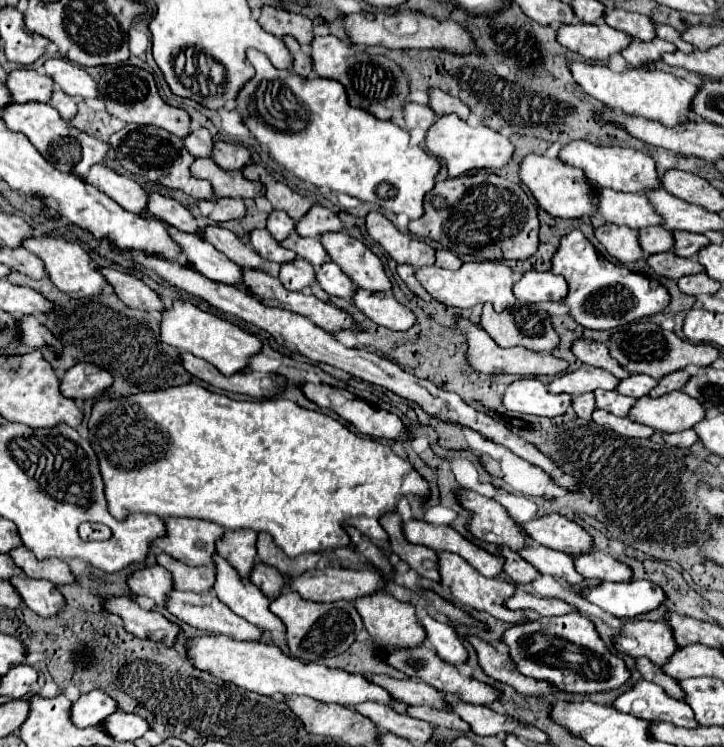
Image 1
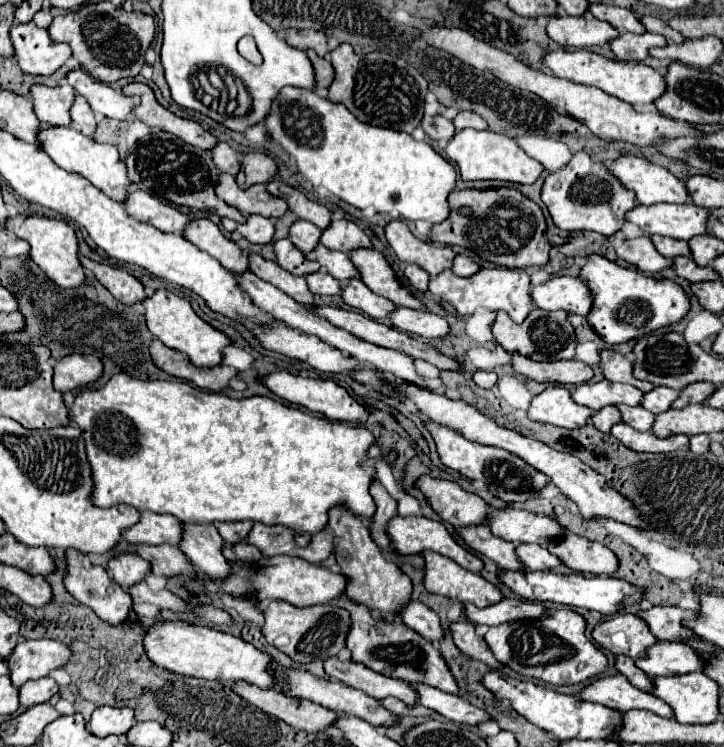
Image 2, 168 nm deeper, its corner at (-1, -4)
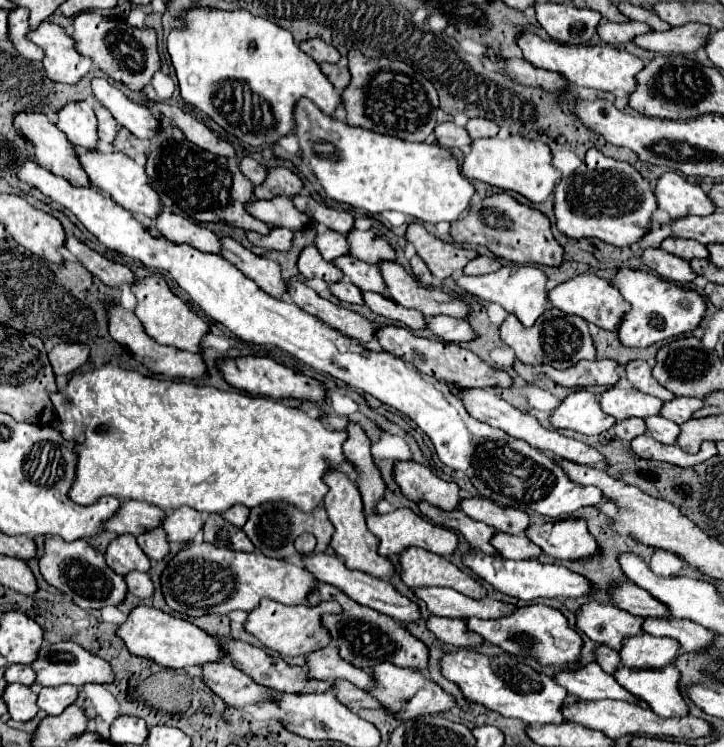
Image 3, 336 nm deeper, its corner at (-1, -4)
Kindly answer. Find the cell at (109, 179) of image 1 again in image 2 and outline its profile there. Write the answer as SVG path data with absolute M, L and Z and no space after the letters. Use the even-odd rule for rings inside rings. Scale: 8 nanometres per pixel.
M145 191L129 193L129 199L123 203L127 213L143 223L151 223L153 227L167 231L167 233L183 233L189 217L179 213L177 209L161 203L159 199L151 197Z

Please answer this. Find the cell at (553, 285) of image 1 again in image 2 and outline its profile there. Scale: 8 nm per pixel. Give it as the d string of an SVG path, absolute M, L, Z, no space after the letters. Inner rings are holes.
M553 277L543 285L535 285L531 297L545 311L565 309L583 317L591 311L591 291L579 277Z

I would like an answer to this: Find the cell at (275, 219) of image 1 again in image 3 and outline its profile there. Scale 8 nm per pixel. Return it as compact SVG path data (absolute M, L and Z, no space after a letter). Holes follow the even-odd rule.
M331 229L325 233L317 233L313 245L319 249L319 253L323 255L325 261L331 261L331 259L347 253L347 241L343 239L341 233L331 231Z

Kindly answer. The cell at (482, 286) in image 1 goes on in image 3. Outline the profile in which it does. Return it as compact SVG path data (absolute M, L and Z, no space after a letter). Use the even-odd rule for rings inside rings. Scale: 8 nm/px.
M513 265L513 267L501 267L495 273L479 275L479 277L467 277L461 275L455 279L455 283L465 289L467 293L489 301L489 303L499 303L507 313L515 313L515 317L521 321L523 327L531 327L535 319L549 307L547 301L547 289L545 289L547 277L543 275L541 269L531 267L531 265Z

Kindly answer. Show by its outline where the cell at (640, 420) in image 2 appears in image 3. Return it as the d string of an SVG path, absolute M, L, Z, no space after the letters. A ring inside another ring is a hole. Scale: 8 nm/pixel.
M651 415L645 417L645 427L647 427L647 435L651 435L653 439L673 445L675 443L675 435L679 435L679 425L671 423L669 419L661 417L661 415Z

